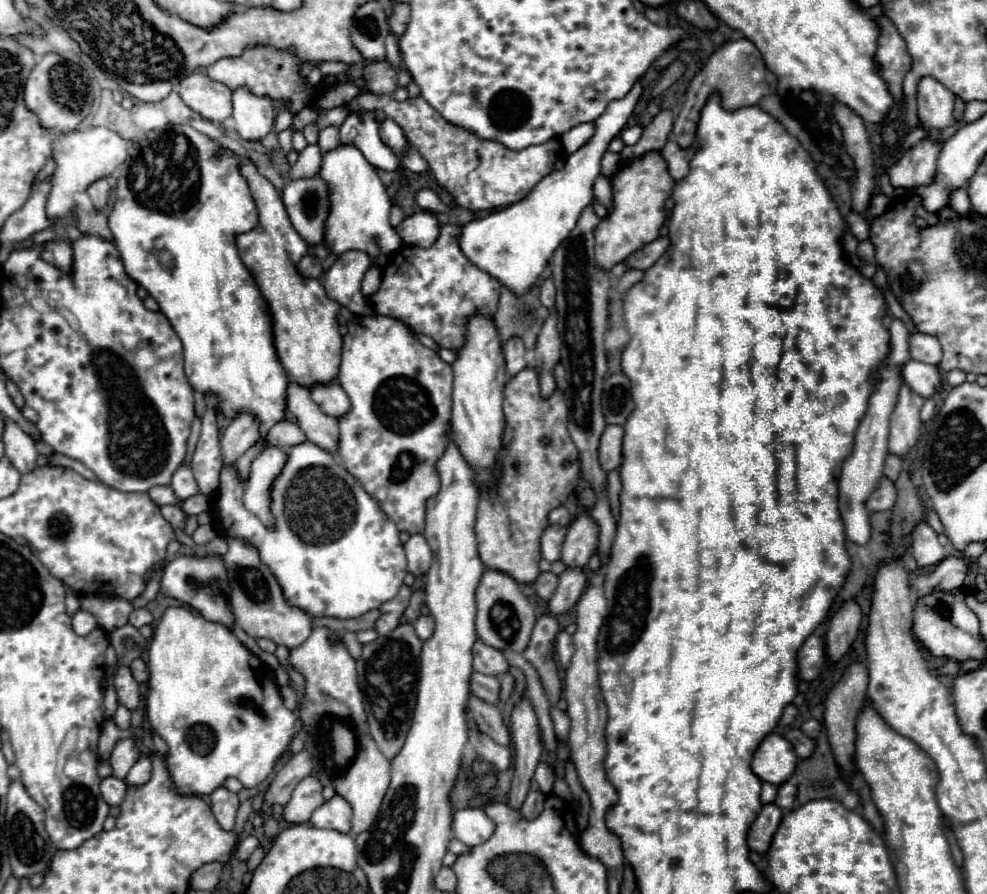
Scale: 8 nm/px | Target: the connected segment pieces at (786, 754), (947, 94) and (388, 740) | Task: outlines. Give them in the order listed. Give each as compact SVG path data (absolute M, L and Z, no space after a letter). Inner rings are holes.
M769 734L757 748L751 768L763 782L779 786L789 780L795 764L797 756L793 752L793 746L783 736Z
M923 78L917 88L917 106L921 128L927 130L927 138L941 142L941 130L959 124L953 118L953 92L933 78Z
M417 590L411 596L411 606L405 612L405 622L399 624L393 632L379 636L377 640L363 646L363 654L357 660L357 676L359 688L363 692L367 722L371 728L371 736L377 742L379 750L385 758L395 758L401 750L405 736L411 726L413 710L415 710L415 696L417 696L417 678L419 678L419 654L421 654L421 640L413 630L413 622L421 616L423 608L423 592Z

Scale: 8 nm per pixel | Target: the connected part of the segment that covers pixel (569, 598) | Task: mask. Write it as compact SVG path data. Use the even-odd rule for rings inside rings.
M567 568L559 576L559 586L553 598L549 600L549 612L551 614L569 612L581 598L585 586L587 586L587 572L583 568Z

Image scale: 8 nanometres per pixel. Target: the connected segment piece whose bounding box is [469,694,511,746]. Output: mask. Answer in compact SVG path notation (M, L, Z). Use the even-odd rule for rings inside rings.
M471 694L469 696L469 710L471 710L473 722L479 726L479 730L483 734L487 734L489 738L493 738L501 746L509 746L511 744L509 728L505 726L501 708L491 706L487 702L481 702L477 696Z

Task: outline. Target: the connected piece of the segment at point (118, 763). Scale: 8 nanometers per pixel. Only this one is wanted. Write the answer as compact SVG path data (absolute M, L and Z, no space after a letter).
M133 738L119 740L115 750L111 752L111 758L109 758L109 762L113 766L113 776L123 780L127 776L127 772L131 770L133 762L139 760L139 756L141 756L141 750L139 750L139 746L135 744Z

